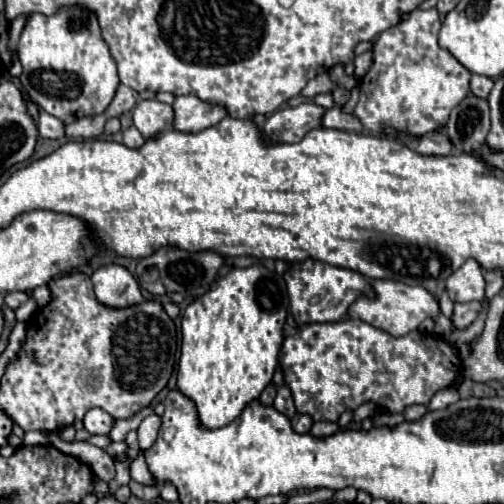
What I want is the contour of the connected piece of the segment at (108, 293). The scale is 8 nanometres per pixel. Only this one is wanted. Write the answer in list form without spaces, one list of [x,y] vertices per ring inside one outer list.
[[[121,265],[99,267],[91,275],[91,281],[97,301],[107,307],[131,307],[133,303],[143,301],[135,277]]]

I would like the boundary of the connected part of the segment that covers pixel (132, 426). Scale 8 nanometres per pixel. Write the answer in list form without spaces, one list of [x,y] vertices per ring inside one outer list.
[[[151,405],[143,408],[139,413],[133,417],[125,420],[115,420],[115,423],[109,433],[109,438],[113,442],[124,441],[125,436],[132,430],[137,430],[141,421],[153,413],[153,407]]]

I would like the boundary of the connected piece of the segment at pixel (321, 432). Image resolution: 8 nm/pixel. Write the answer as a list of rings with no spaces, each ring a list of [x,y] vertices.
[[[319,421],[314,422],[310,434],[317,438],[326,438],[339,430],[338,423]]]

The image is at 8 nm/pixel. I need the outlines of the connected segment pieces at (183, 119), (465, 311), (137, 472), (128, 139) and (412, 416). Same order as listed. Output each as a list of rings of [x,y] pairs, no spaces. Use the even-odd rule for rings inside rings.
[[[195,95],[177,97],[173,103],[175,109],[175,129],[185,133],[197,133],[205,127],[217,125],[221,119],[227,117],[225,107],[217,107],[197,99]]]
[[[471,301],[471,303],[455,303],[455,311],[453,311],[453,325],[457,329],[465,329],[483,309],[483,305],[479,301]]]
[[[143,451],[137,453],[137,457],[131,461],[131,479],[139,481],[139,483],[145,483],[145,485],[155,485],[147,465],[145,465],[145,457],[143,457]]]
[[[129,127],[123,131],[123,145],[127,145],[129,149],[139,149],[139,147],[143,147],[143,143],[145,143],[145,139],[135,127]]]
[[[411,405],[411,407],[405,409],[403,417],[405,417],[407,421],[417,421],[417,419],[421,419],[421,417],[427,415],[427,413],[429,413],[429,409],[427,409],[425,405]]]

